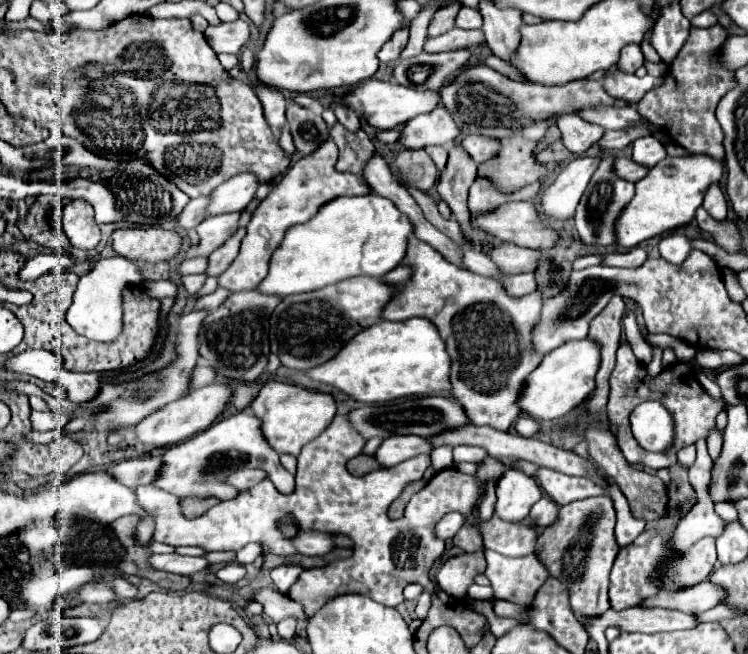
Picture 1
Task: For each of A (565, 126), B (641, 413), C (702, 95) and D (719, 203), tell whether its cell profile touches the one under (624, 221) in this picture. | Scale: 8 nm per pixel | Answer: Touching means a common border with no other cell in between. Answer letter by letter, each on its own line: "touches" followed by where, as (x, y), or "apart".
A: apart
B: apart
C: touches (707, 155)
D: touches (707, 190)

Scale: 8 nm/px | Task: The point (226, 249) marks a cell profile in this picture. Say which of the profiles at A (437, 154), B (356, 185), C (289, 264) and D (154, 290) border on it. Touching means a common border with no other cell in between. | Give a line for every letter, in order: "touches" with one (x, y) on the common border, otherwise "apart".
A: apart
B: touches (237, 254)
C: apart
D: apart

